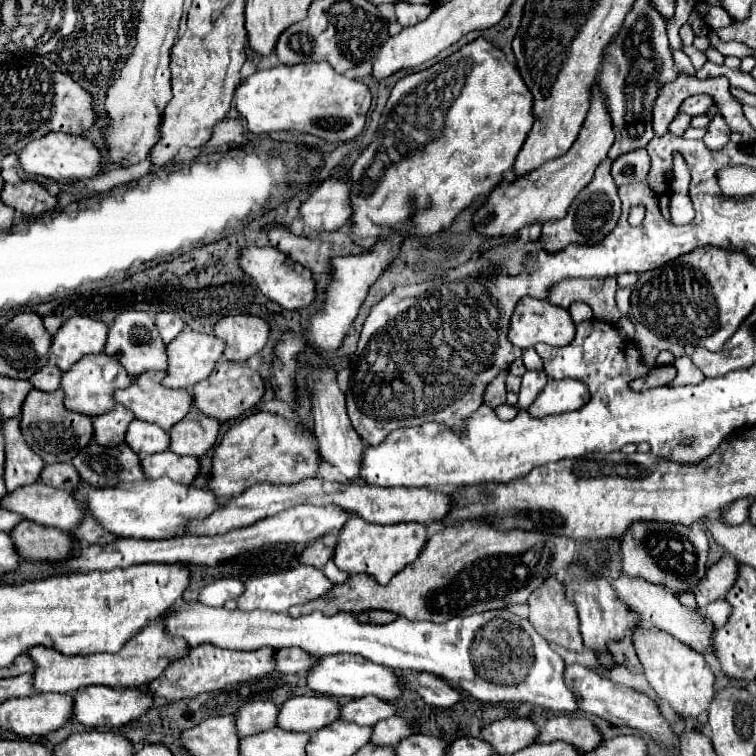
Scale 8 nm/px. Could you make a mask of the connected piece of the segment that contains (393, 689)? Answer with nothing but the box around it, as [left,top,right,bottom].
[306,655,402,701]

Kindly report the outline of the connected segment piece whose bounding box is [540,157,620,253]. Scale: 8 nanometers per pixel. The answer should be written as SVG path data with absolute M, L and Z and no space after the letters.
M606 157L596 173L594 173L594 181L590 181L572 201L568 213L562 219L554 219L554 221L546 221L542 227L542 241L548 253L558 253L562 251L568 243L576 241L576 243L596 243L598 239L604 239L604 235L608 235L612 231L612 227L616 227L618 219L620 219L620 199L618 199L618 189L616 183L610 175L610 165L612 159Z

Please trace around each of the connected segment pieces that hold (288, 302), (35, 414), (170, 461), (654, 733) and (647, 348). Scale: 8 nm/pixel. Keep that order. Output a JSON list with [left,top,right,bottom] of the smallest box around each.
[[242,247,316,311],[22,389,94,463],[142,451,200,485],[564,665,676,745],[632,321,686,365]]

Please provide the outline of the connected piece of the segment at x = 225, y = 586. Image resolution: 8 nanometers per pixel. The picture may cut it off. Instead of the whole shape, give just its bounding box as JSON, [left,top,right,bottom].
[198,579,242,607]

